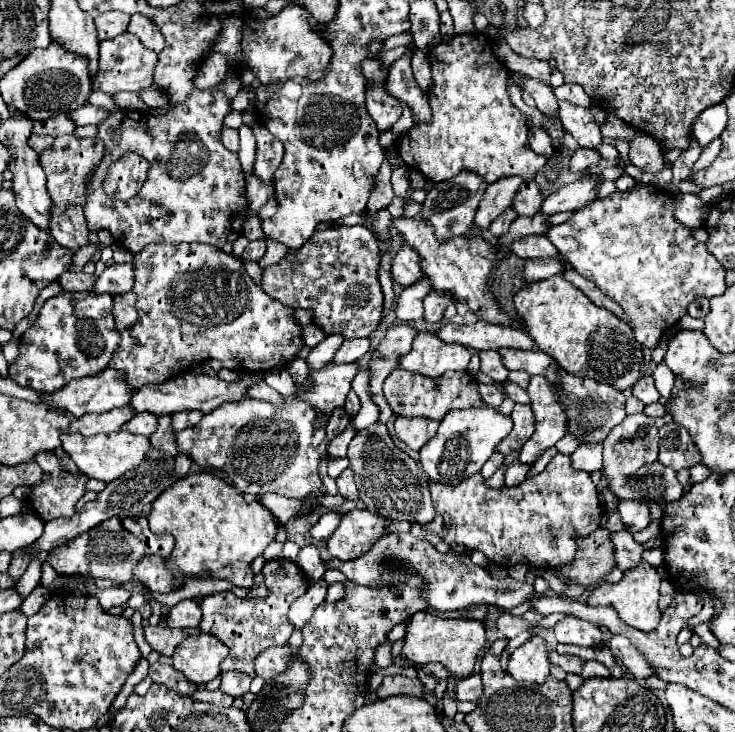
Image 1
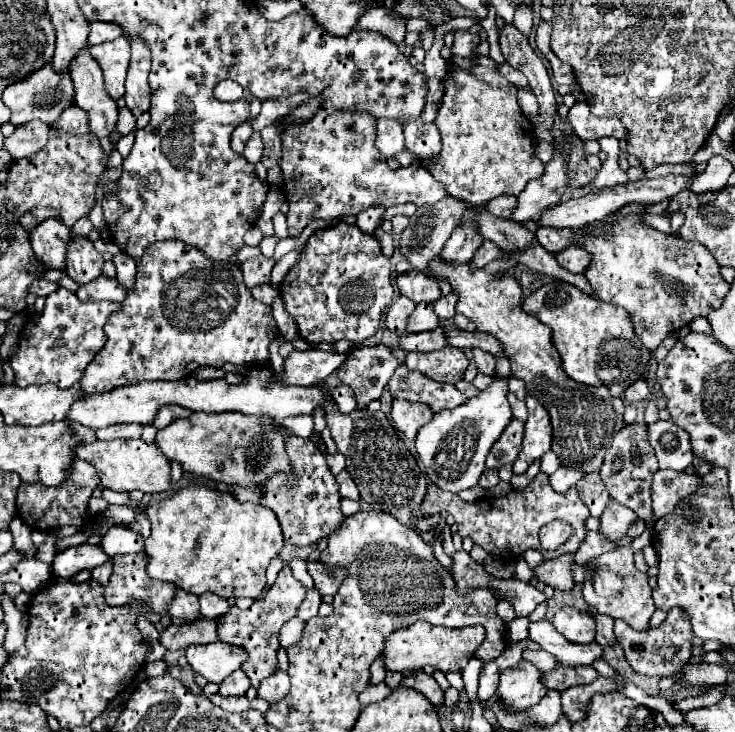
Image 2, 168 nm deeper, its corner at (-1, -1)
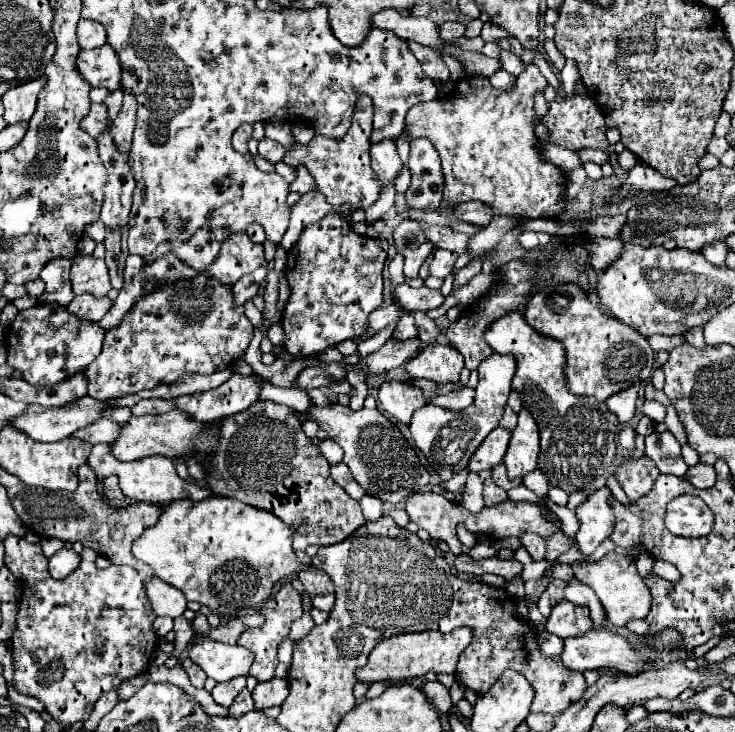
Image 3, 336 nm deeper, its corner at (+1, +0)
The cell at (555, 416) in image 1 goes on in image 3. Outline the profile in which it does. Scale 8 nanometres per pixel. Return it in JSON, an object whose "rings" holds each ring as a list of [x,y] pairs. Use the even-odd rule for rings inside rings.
{"rings":[[[527,409],[519,411],[519,423],[509,441],[507,455],[503,459],[509,479],[523,477],[537,467],[539,457],[539,427]]]}

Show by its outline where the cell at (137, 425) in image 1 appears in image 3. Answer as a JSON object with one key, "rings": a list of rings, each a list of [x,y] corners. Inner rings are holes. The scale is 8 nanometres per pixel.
{"rings":[[[101,419],[101,423],[95,423],[93,427],[83,427],[81,431],[75,431],[73,437],[87,441],[87,443],[113,443],[121,435],[121,425],[111,419]]]}

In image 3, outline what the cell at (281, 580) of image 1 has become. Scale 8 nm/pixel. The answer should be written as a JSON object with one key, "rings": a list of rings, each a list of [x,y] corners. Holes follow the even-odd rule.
{"rings":[[[283,583],[283,585],[279,587],[279,591],[273,593],[273,595],[267,599],[265,607],[261,607],[257,613],[265,617],[265,623],[263,623],[261,627],[257,627],[257,629],[247,629],[247,631],[243,631],[237,643],[243,645],[243,647],[247,647],[247,649],[255,655],[255,661],[253,661],[253,665],[251,665],[249,675],[253,675],[257,681],[269,681],[269,679],[275,677],[275,667],[277,667],[277,663],[279,663],[279,659],[277,659],[277,645],[281,643],[281,639],[285,639],[285,637],[289,635],[291,623],[293,623],[295,619],[299,619],[301,613],[303,613],[303,609],[301,609],[301,595],[299,595],[297,589],[291,587],[291,583]]]}

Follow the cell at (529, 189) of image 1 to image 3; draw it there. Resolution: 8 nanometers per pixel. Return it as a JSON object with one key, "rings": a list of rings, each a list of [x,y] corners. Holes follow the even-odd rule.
{"rings":[[[469,201],[469,203],[461,203],[457,207],[455,217],[457,219],[463,219],[463,221],[469,221],[473,225],[479,225],[479,227],[487,227],[487,223],[493,217],[493,209],[489,205],[485,205],[485,203]]]}

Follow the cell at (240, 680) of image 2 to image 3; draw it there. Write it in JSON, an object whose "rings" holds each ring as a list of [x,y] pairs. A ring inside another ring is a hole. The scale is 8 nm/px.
{"rings":[[[235,677],[231,681],[225,681],[225,683],[217,683],[215,689],[211,691],[211,697],[215,699],[215,703],[223,705],[223,707],[229,707],[231,701],[237,697],[237,693],[245,687],[245,677]]]}

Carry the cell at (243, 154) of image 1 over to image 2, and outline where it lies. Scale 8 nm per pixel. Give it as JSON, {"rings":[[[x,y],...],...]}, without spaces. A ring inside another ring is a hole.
{"rings":[[[253,132],[253,136],[247,140],[242,154],[247,160],[251,160],[251,163],[256,164],[261,160],[263,148],[264,145],[259,132]]]}

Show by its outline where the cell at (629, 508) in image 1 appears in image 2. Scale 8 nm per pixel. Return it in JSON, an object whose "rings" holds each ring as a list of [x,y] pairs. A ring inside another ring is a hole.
{"rings":[[[609,500],[603,514],[599,516],[601,520],[601,526],[599,526],[599,532],[615,542],[619,538],[623,538],[631,526],[631,522],[635,520],[635,512],[631,512],[631,508],[623,508],[623,504],[619,504],[617,500]]]}

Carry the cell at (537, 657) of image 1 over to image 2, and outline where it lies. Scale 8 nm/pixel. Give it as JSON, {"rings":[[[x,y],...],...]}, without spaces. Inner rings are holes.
{"rings":[[[521,660],[515,668],[501,672],[495,698],[505,712],[517,714],[535,706],[545,694],[547,688],[541,684],[541,672],[531,662]]]}

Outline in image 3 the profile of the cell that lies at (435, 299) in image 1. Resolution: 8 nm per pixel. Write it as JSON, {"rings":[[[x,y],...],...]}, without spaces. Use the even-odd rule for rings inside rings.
{"rings":[[[403,313],[403,317],[397,321],[393,337],[399,339],[399,341],[407,341],[407,339],[413,339],[415,335],[417,335],[417,325],[413,321],[413,315],[411,313]]]}

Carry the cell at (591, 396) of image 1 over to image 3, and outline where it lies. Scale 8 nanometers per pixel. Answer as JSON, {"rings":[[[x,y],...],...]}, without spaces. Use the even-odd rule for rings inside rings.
{"rings":[[[509,311],[495,319],[485,331],[485,341],[497,353],[509,353],[517,361],[517,373],[513,377],[513,389],[519,391],[523,407],[533,413],[541,431],[541,453],[539,467],[547,473],[551,485],[559,485],[567,493],[579,487],[591,485],[599,475],[605,475],[613,465],[617,449],[617,433],[621,425],[617,415],[609,411],[607,403],[593,397],[571,395],[563,379],[565,351],[555,339],[533,331],[521,311]],[[573,413],[573,419],[569,419]]]}

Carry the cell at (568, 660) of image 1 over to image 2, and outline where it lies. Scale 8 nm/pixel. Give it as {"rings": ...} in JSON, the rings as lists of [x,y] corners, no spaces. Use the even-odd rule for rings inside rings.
{"rings":[[[527,648],[527,650],[523,652],[523,660],[535,664],[541,672],[551,672],[551,670],[557,666],[557,660],[553,660],[553,658],[549,656],[549,652],[543,652],[543,650],[533,652],[533,650]]]}

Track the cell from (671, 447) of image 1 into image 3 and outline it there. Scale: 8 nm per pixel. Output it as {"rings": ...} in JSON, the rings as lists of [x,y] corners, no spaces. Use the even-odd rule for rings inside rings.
{"rings":[[[653,431],[645,437],[645,453],[655,461],[661,473],[669,475],[685,475],[687,465],[681,457],[681,445],[675,441],[669,431]]]}

